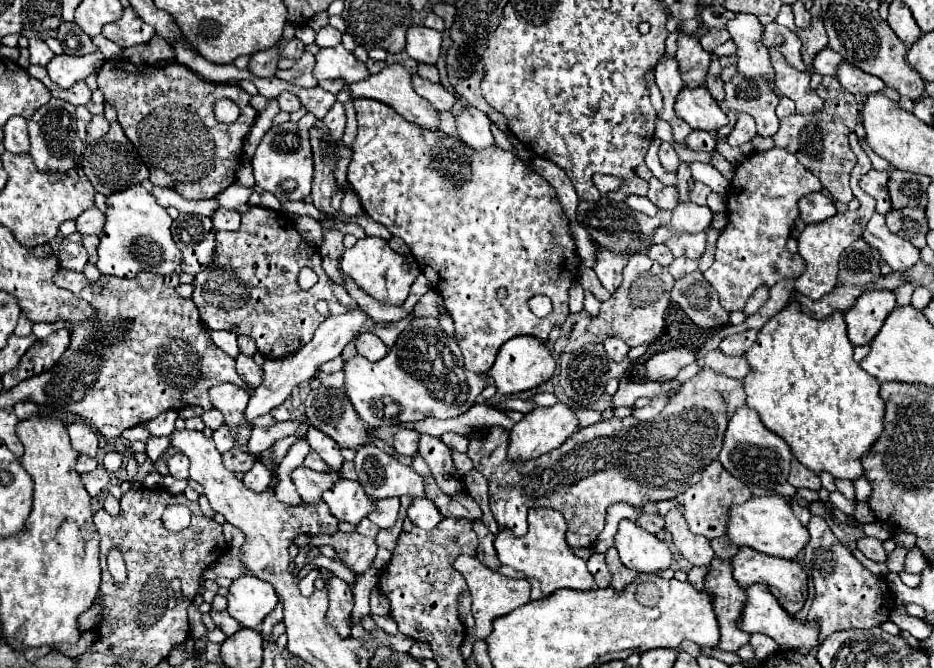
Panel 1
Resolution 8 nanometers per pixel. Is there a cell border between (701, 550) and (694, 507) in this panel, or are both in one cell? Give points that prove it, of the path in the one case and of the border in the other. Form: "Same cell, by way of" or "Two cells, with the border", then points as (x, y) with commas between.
Two cells, with the border (682, 511), (684, 521), (687, 522), (688, 529), (691, 530), (693, 534), (699, 535), (700, 537), (708, 538), (710, 541)

